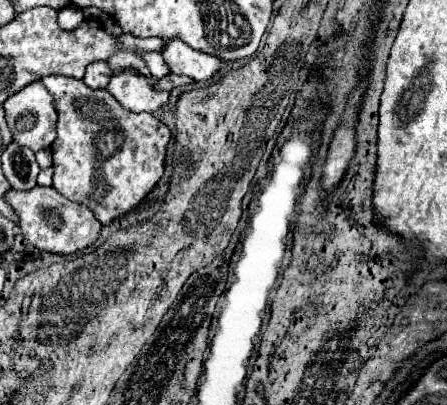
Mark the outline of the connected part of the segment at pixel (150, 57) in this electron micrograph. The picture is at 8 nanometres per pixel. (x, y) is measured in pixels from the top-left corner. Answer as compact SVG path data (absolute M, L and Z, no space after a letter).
M133 50L133 54L137 54L139 58L143 58L143 62L147 64L149 72L155 76L155 78L163 78L169 74L169 68L163 60L163 56L159 52L139 52L139 50Z

